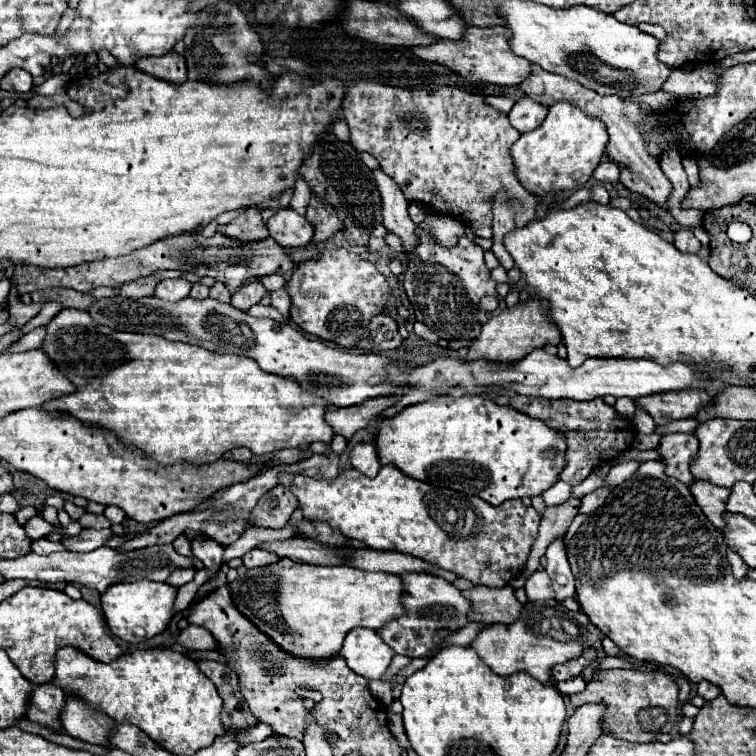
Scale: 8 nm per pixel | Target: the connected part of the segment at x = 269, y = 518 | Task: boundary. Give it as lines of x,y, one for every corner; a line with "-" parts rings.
277,485
275,489
263,493
263,497
259,499
259,503
255,505
255,509
251,513
259,527
281,529
287,525
287,521
295,509
297,509
295,495
289,489
285,489
283,485

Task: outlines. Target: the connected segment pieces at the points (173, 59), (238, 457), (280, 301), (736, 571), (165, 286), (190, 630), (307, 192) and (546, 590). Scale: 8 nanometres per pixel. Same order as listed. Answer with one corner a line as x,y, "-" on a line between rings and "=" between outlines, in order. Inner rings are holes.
167,53
163,57
145,57
143,61
137,61
139,71
157,77
157,79
165,79
169,83
181,85
183,81
187,81
187,67
185,67
185,59
181,55
=
237,447
237,449
231,449
223,455
225,459
235,459
235,461
241,461
241,463
249,463
253,453
249,449
243,449
243,447
=
277,289
277,291
271,291
271,307
275,307
285,319
289,319
289,305
291,305
291,299
287,295
285,289
=
729,547
727,548
727,559
730,563
731,572
736,579
747,577
749,567
743,562
741,557
=
163,279
157,283
153,297
165,299
165,301
179,301
183,297
187,297
191,291
191,283
187,279
=
189,625
187,629
183,629
177,637
175,637
177,645
183,645
187,649
215,649
215,641
211,639
211,633
207,633
207,629
203,627
195,627
=
299,175
297,181
295,181
295,193
291,197
291,209
305,215
305,207
309,203
309,197
311,197
311,189
309,189
307,181
303,181
303,177
=
535,571
527,581
525,581
525,593
529,601
539,601
539,599
553,599
553,589
551,581
545,571

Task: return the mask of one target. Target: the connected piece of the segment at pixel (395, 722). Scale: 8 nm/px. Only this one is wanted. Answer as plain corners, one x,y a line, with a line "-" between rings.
389,715
389,729
397,737
399,745
405,747
405,751
407,751
409,749
409,743
407,743
407,737
405,737
405,731
403,731
403,723
401,723
401,717
399,715

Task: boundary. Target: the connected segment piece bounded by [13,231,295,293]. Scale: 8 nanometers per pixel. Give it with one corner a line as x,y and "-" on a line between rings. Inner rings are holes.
199,231
193,233
181,233
181,235
171,235
161,241
155,241
143,249
137,249
129,255
115,257
115,259
103,259
103,261
89,261
77,267
67,267
67,269
39,269
35,265
23,263
15,267
15,277
13,283
17,283
19,293
29,293
37,289
47,289
47,287
69,287
81,293
87,293
93,287
107,285
107,287
117,287
125,281
133,281
137,277
151,275
157,269
179,269
179,271
189,271
199,277
209,275
213,279
219,279
227,287
241,287
253,277
263,277
271,273
279,275
289,275
295,269
295,261
291,259
291,249
283,249
275,239
267,237
263,241
235,241
233,237
227,237
223,233
215,233
211,237
203,237

